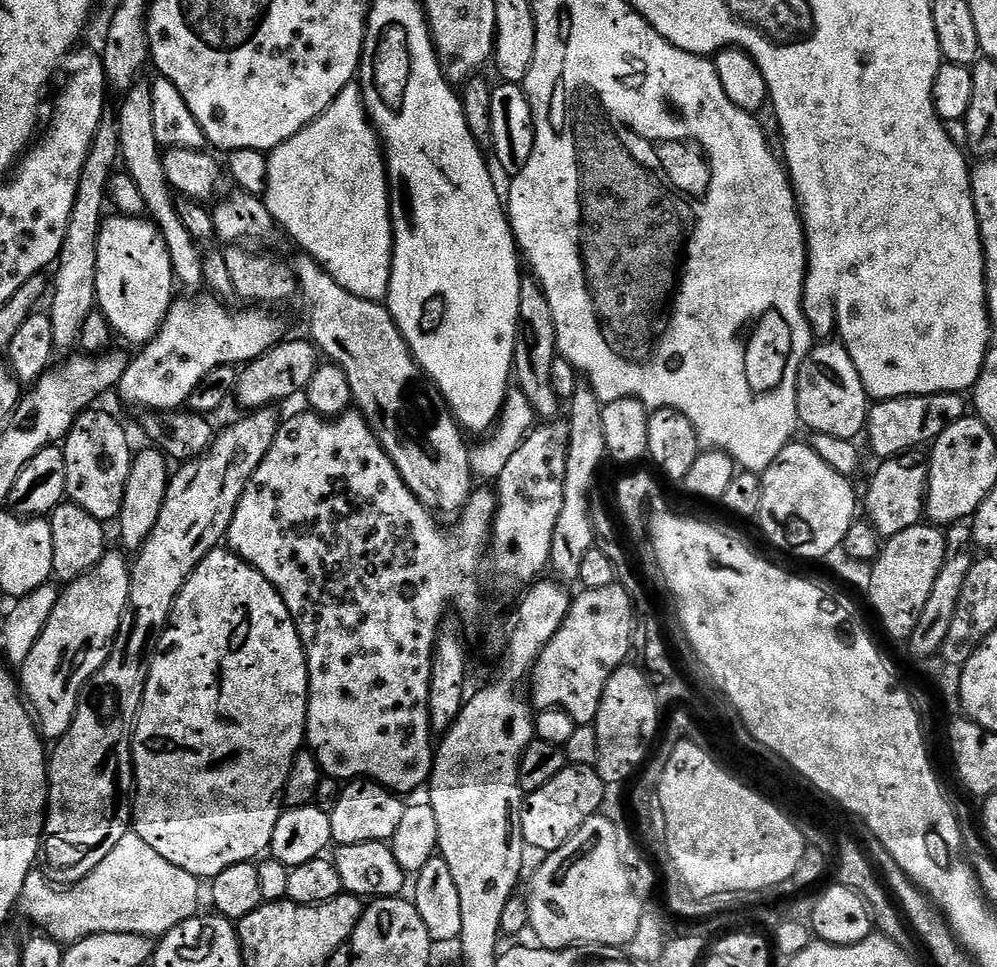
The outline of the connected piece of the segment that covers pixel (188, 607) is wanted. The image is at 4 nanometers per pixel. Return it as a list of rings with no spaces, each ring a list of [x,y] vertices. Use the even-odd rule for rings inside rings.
[[[231,550],[220,551],[209,552],[200,561],[200,565],[190,573],[176,596],[172,614],[155,641],[154,651],[148,661],[144,697],[140,711],[136,713],[130,737],[134,777],[134,795],[131,797],[134,830],[138,838],[142,838],[146,846],[158,850],[158,854],[162,854],[166,862],[197,878],[216,877],[235,864],[247,864],[263,857],[271,849],[274,826],[282,811],[284,787],[297,752],[305,747],[308,731],[308,663],[294,618],[290,610],[286,610],[286,602],[282,602],[278,590],[274,590],[274,586],[270,586],[270,582],[266,582],[266,578],[262,578],[262,574],[254,570],[254,566],[234,555]]]

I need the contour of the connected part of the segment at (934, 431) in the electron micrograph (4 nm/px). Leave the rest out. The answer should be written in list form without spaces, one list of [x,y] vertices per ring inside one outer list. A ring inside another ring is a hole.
[[[939,392],[936,396],[899,396],[893,400],[881,400],[873,403],[868,409],[866,437],[868,436],[868,444],[876,458],[900,458],[911,453],[908,451],[919,444],[931,445],[938,438],[938,434],[946,430],[946,426],[958,422],[965,414],[965,397],[955,392]]]

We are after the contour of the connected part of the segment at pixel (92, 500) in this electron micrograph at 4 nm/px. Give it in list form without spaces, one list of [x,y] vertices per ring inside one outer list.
[[[84,412],[62,441],[66,462],[66,496],[86,514],[101,522],[115,521],[122,510],[126,478],[130,478],[133,449],[128,449],[124,428],[108,412]]]

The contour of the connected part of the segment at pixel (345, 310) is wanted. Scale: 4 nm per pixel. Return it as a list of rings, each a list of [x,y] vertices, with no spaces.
[[[300,254],[297,257],[294,273],[299,299],[304,299],[305,306],[309,308],[307,335],[311,343],[315,344],[323,355],[325,352],[328,355],[325,357],[346,374],[346,382],[350,382],[352,391],[352,404],[368,423],[376,441],[383,446],[384,453],[391,458],[402,482],[406,482],[414,498],[418,498],[418,502],[433,514],[455,517],[463,511],[464,503],[474,490],[470,448],[468,444],[464,445],[466,438],[460,426],[442,407],[429,381],[422,375],[419,364],[413,358],[408,343],[400,332],[400,327],[392,321],[391,312],[383,303],[358,298],[342,290],[342,286],[338,286],[338,282],[334,282],[334,278],[330,278],[330,274],[311,256]]]

